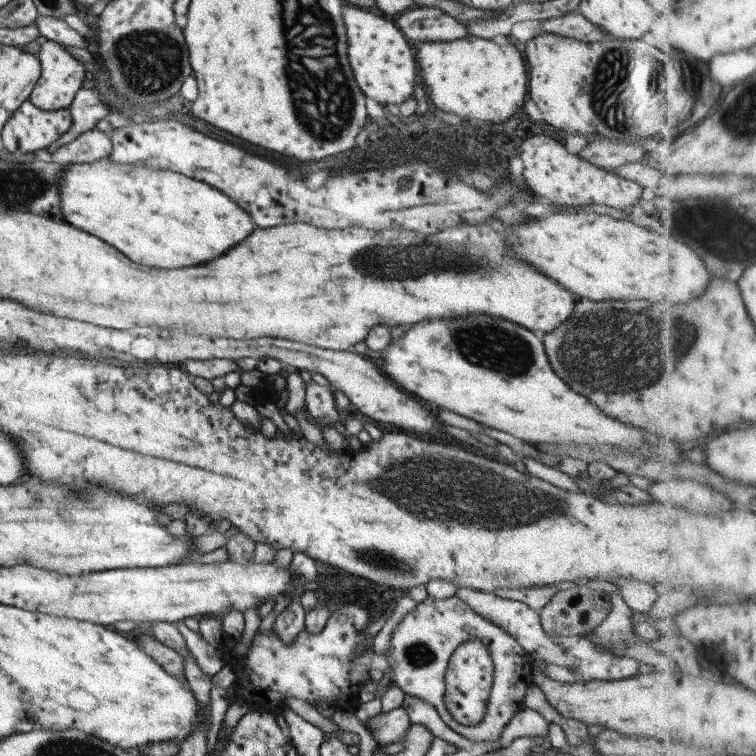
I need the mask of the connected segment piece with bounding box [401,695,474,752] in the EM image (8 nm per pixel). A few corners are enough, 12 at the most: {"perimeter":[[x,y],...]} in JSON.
{"perimeter":[[405,695],[401,706],[411,725],[471,751],[474,741],[449,729],[432,704]]}

